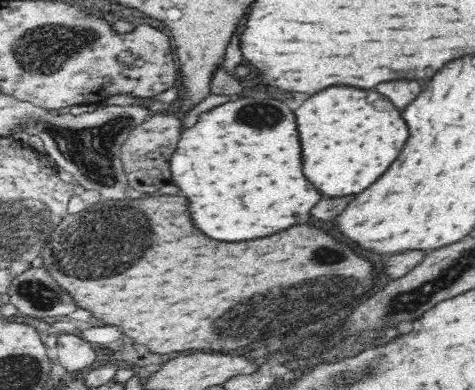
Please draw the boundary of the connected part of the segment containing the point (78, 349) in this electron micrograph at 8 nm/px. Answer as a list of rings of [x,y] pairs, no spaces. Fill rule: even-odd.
[[[61,333],[57,335],[57,360],[70,374],[91,368],[97,360],[93,345],[81,337]]]

